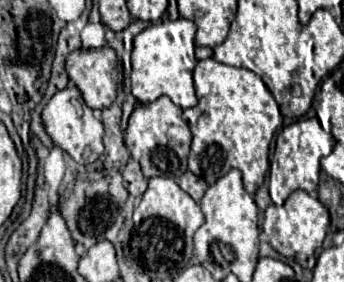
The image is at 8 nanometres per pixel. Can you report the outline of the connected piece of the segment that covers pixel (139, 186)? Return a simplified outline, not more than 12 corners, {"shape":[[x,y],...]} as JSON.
{"shape":[[130,159],[122,171],[124,187],[132,197],[142,197],[148,179],[138,161]]}

